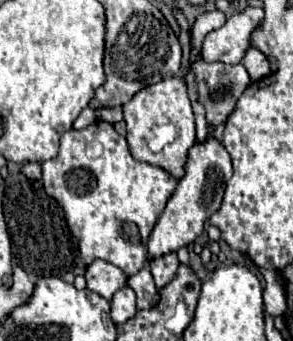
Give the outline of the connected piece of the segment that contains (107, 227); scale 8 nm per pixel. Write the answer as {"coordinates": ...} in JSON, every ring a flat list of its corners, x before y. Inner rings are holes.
{"coordinates":[[108,122,64,132,58,156,42,162,42,182,46,194,62,206,68,226,78,238,82,260,86,264,96,258,106,260,126,276,146,264,148,236,178,184,164,168,134,160,126,138]]}

